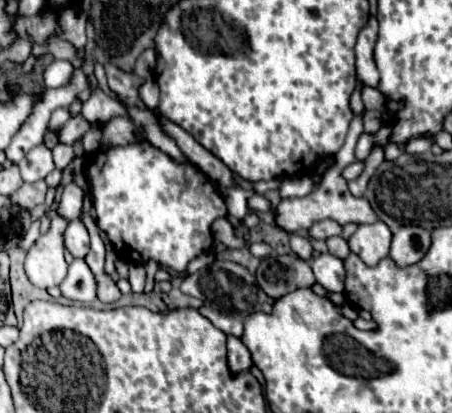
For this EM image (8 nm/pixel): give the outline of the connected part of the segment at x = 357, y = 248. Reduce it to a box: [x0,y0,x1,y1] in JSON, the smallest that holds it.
[349,221,391,265]

